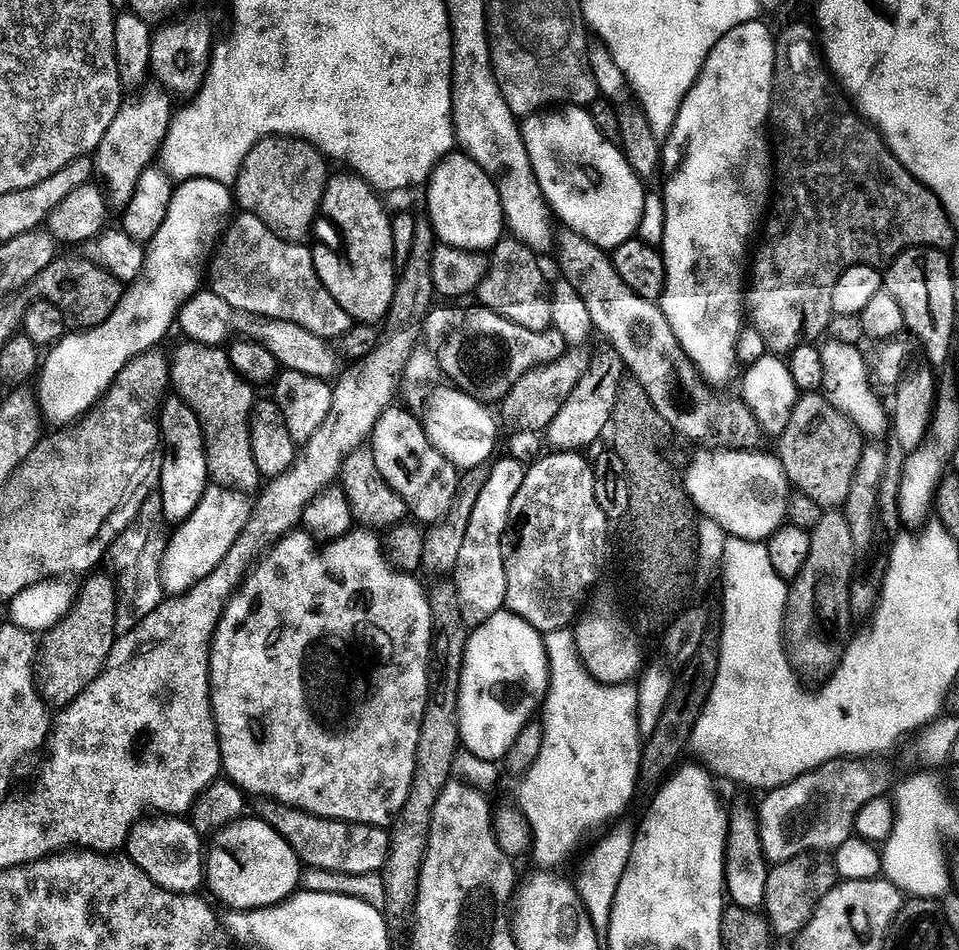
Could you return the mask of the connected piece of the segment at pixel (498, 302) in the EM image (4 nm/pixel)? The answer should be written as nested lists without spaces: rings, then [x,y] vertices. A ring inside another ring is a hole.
[[[515,238],[501,239],[500,243],[491,249],[488,273],[478,289],[478,297],[480,296],[481,302],[485,304],[483,307],[512,324],[528,328],[530,332],[547,332],[548,329],[551,329],[552,302],[546,288],[544,292],[544,272],[540,269],[540,260],[541,257],[520,240]]]

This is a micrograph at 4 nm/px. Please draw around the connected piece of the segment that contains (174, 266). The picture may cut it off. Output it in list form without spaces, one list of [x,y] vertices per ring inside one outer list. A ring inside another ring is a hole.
[[[193,177],[183,182],[181,187],[179,185],[173,191],[167,216],[147,245],[143,275],[125,291],[123,299],[110,318],[102,326],[78,330],[76,334],[72,332],[64,336],[51,347],[43,359],[38,376],[40,382],[36,400],[39,411],[47,423],[49,421],[52,424],[70,426],[92,412],[107,395],[126,365],[155,349],[153,347],[158,345],[171,326],[173,328],[175,325],[180,307],[201,289],[202,276],[204,274],[205,277],[212,251],[223,235],[231,208],[234,208],[234,196],[227,185],[214,182],[212,179]]]

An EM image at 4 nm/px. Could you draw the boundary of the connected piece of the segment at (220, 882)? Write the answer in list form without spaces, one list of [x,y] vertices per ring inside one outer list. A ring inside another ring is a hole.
[[[267,819],[243,821],[244,833],[240,836],[240,848],[232,848],[228,840],[220,844],[221,852],[212,856],[210,884],[212,892],[232,910],[274,908],[284,903],[301,887],[302,865],[295,850],[285,842]]]

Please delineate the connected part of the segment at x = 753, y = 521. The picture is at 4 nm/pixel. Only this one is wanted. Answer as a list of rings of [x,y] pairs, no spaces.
[[[758,450],[700,451],[689,464],[682,486],[692,506],[705,519],[716,522],[729,537],[765,543],[785,525],[787,500],[792,492],[779,457]]]

